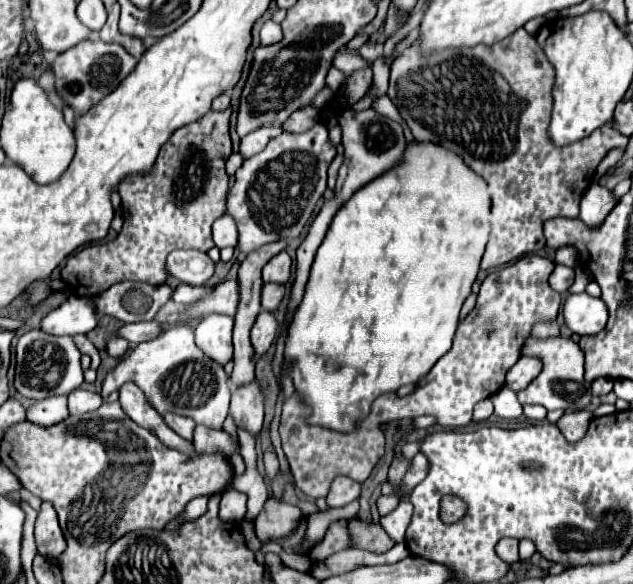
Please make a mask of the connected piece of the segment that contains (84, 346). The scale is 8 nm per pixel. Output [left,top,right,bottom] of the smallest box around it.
[73,335,101,370]

